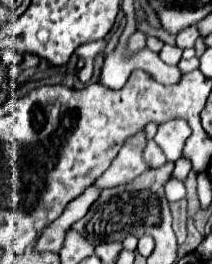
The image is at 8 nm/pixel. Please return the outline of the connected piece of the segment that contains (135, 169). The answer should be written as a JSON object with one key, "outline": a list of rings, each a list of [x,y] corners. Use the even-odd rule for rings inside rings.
{"outline":[[[139,132],[123,144],[123,148],[121,148],[119,156],[113,160],[111,168],[99,180],[95,180],[93,186],[95,188],[121,186],[121,184],[135,180],[145,170],[149,170],[149,166],[143,160],[143,148],[145,148],[145,132]]]}

